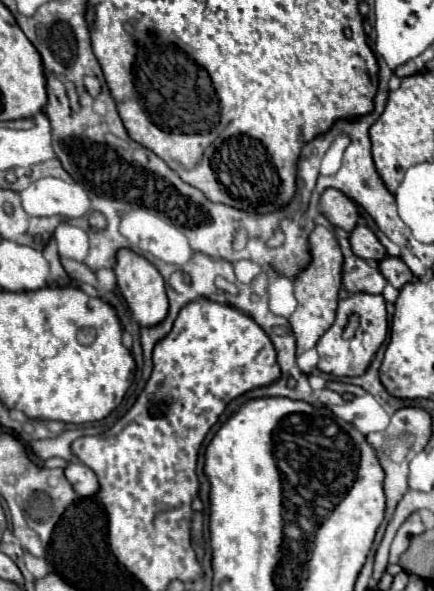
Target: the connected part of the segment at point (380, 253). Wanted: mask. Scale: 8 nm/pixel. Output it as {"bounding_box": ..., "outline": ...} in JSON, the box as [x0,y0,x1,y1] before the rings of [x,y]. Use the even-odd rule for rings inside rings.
{"bounding_box":[349,224,385,260],"outline":[[[357,224],[349,236],[351,242],[351,252],[363,260],[381,260],[385,258],[385,248],[381,246],[381,242],[377,240],[377,236],[365,226],[365,224]]]}

